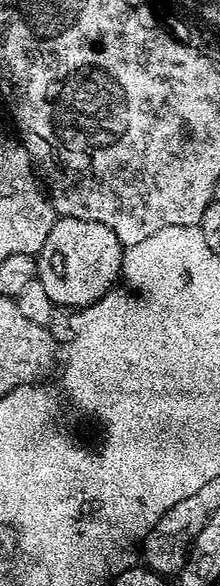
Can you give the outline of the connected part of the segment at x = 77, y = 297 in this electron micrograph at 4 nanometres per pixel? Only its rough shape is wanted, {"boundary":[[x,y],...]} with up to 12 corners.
{"boundary":[[56,219],[36,256],[53,304],[77,310],[121,279],[110,226]]}

